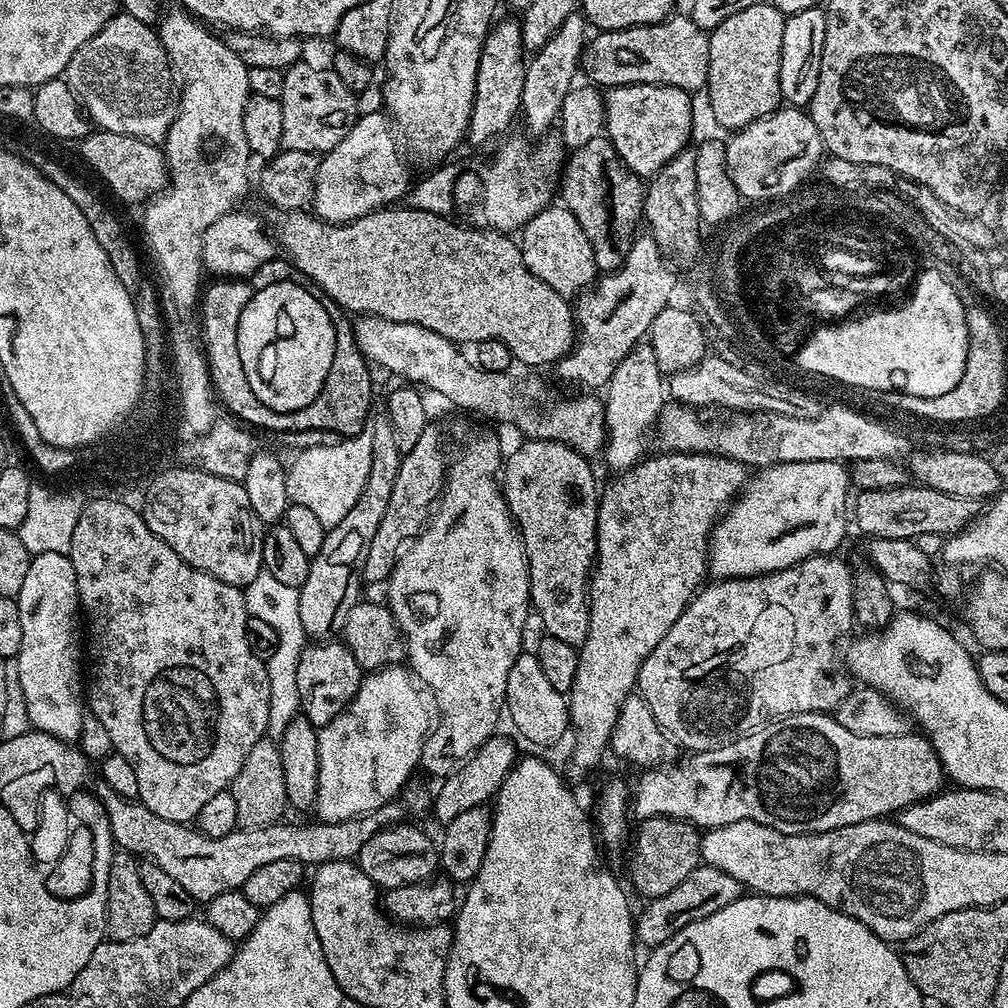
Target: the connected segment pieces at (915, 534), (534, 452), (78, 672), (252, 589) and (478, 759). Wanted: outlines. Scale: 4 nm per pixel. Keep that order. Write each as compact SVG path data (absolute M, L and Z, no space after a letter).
M905 486L890 490L857 491L854 496L854 524L865 532L865 537L877 540L917 540L922 534L938 534L945 538L960 532L978 515L977 501L942 494L923 486Z
M525 439L502 464L502 487L508 513L520 530L528 559L530 608L542 620L545 633L579 649L590 634L588 582L596 558L596 505L598 484L589 457L557 440Z
M38 554L33 556L30 562L30 571L26 574L22 590L19 596L16 597L16 601L18 602L18 610L22 614L22 650L14 658L18 662L18 682L22 682L22 694L26 698L26 714L30 714L32 728L35 731L50 734L59 740L79 741L82 718L86 714L86 688L82 683L82 620L80 617L82 609L80 607L80 595L76 589L76 575L74 574L72 559L62 554Z
M261 574L243 589L246 610L249 616L262 618L269 626L274 626L278 634L278 646L267 660L270 678L270 718L268 719L267 739L281 741L286 734L286 726L301 715L300 691L298 690L298 662L306 646L306 637L298 618L298 591L290 586L282 586L273 576Z
M503 734L491 736L469 760L457 767L456 771L439 781L440 789L434 792L430 808L441 820L441 825L447 826L466 810L472 810L487 805L499 792L502 782L510 774L510 770L518 763L516 744L507 740Z

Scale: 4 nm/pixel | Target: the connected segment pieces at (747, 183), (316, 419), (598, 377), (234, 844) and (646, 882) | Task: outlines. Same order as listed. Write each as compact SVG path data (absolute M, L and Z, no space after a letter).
M781 106L769 116L750 122L746 127L733 131L729 136L732 137L727 137L724 149L726 150L726 166L730 170L730 176L734 178L734 186L744 188L744 192L755 196L758 202L772 202L797 191L803 185L800 183L815 168L817 171L826 152L822 138L818 134L818 126L814 126L807 111L796 106Z
M220 278L215 282L217 284L212 284L209 288L207 285L203 289L202 299L198 304L200 324L204 327L202 345L216 399L225 409L228 407L233 412L229 413L237 421L245 425L253 424L248 425L253 429L273 428L276 432L333 432L333 437L336 438L351 438L369 427L370 417L373 415L373 369L358 346L353 321L341 304L334 302L334 298L330 298L330 294L326 294L326 290L322 290L317 284L307 285L310 294L314 294L314 298L322 302L326 314L330 314L330 322L334 322L334 359L330 362L330 374L326 374L326 382L322 382L322 390L318 390L318 398L314 398L310 406L297 412L275 412L270 410L270 406L258 402L258 394L250 390L246 370L242 370L242 357L238 354L238 318L241 308L246 302L250 302L253 285L248 285L249 281L244 278Z
M637 235L622 266L603 273L575 301L578 339L576 347L555 363L558 379L569 380L580 390L600 390L608 385L610 374L614 374L614 368L622 358L626 358L626 354L649 335L655 316L673 303L672 291L677 291L678 280L675 275L672 277L664 260L667 260L665 253L651 235Z
M101 787L99 791L98 799L104 804L104 809L108 815L113 845L117 849L131 852L137 858L153 860L158 866L162 866L162 870L166 870L166 874L171 874L185 888L186 894L190 894L192 899L197 902L207 902L218 898L218 894L243 889L246 878L250 878L250 874L254 874L254 870L259 870L262 866L270 866L270 862L296 860L305 866L315 866L326 862L355 861L362 846L365 846L366 842L374 837L374 834L378 834L380 829L400 824L406 816L405 805L400 802L393 802L378 806L376 812L358 814L354 818L346 818L342 822L315 822L316 824L277 822L261 828L237 830L226 834L226 838L210 838L187 823L176 823L158 818L158 814L154 814L154 810L141 804L139 799L123 800L118 794L114 794L114 790L105 787Z
M651 816L645 820L640 820L634 828L634 840L636 836L636 845L632 848L632 861L628 864L628 876L632 879L632 884L636 887L636 892L644 896L645 901L654 898L662 898L662 894L670 894L678 882L683 882L686 874L690 870L700 867L702 861L700 858L700 837L701 829L695 824L688 824L685 820L675 820L669 816Z

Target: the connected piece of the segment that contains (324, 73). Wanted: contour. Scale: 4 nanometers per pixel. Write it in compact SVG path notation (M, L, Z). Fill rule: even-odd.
M299 62L284 72L280 105L282 106L281 149L306 150L323 154L329 152L358 119L357 93L346 90L346 85L332 72L331 67L315 68L312 64Z

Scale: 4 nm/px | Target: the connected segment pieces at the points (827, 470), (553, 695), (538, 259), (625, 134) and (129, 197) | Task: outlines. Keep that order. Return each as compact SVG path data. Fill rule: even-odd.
M841 461L769 464L749 479L716 521L708 545L707 575L716 580L761 576L812 556L835 553L848 524L850 528L850 472Z
M521 652L506 676L505 711L517 732L536 746L552 746L570 730L567 699L539 675L535 653ZM532 681L532 682L530 682Z
M549 206L538 214L534 214L534 218L530 218L530 222L525 224L519 233L518 243L530 274L542 278L542 282L546 282L546 286L550 286L565 298L572 298L583 293L597 279L598 269L594 262L594 250L590 238L586 238L586 230L582 230L582 226L578 226L578 218L574 218L574 214L570 214L568 208Z
M631 84L607 89L604 96L604 126L614 150L631 172L650 178L670 158L689 147L692 136L692 100L689 93L674 86Z
M103 130L89 131L83 140L79 141L80 156L100 175L100 180L117 196L120 200L125 200L128 204L143 205L152 199L153 196L159 196L168 186L168 162L164 158L163 147L157 146L150 140L139 140L137 136L130 134L114 134Z

